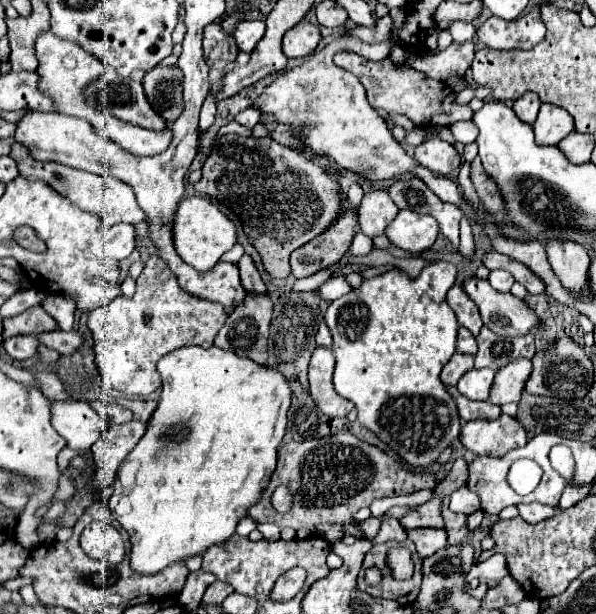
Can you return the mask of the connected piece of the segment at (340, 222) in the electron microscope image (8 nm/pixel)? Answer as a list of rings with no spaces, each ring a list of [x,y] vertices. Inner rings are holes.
[[[346,200],[342,206],[342,214],[334,220],[332,226],[328,226],[320,236],[312,238],[306,246],[300,246],[292,252],[292,274],[296,278],[304,278],[318,270],[334,266],[348,252],[352,238],[356,236],[356,230],[358,212],[352,210],[350,202]]]

